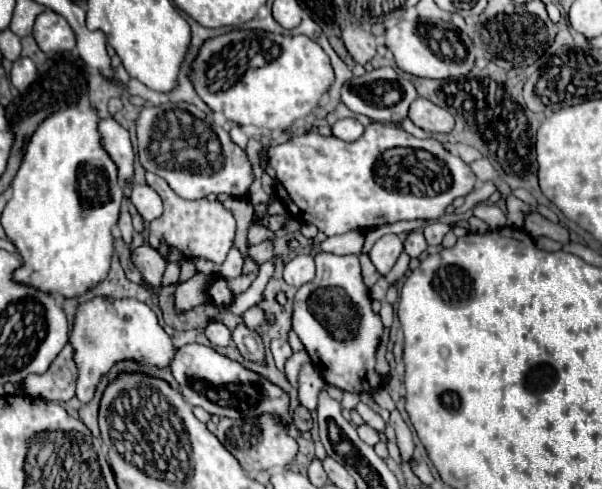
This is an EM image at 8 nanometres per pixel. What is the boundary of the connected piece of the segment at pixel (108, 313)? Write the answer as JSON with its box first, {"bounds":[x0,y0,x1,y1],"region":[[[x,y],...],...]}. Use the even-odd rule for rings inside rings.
{"bounds":[68,296,176,404],"region":[[[94,296],[92,300],[78,304],[68,342],[74,348],[74,362],[78,366],[76,396],[82,404],[94,398],[100,378],[110,372],[112,364],[134,360],[142,366],[168,368],[176,354],[172,338],[160,326],[158,316],[150,310],[150,306],[136,298]]]}

